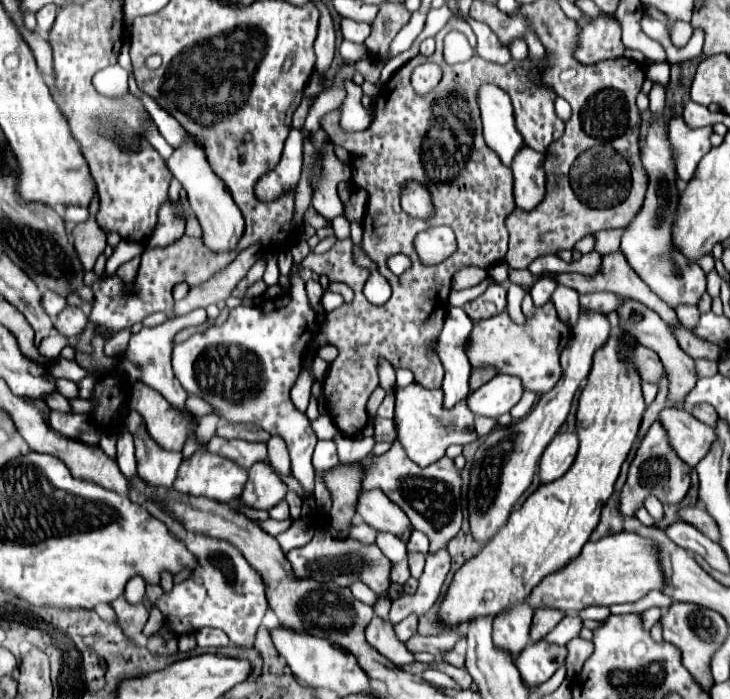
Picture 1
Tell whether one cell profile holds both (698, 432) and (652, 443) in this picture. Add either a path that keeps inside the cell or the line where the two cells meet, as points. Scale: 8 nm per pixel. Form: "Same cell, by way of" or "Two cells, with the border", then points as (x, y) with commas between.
Two cells, with the border (658, 420), (660, 420), (660, 423), (664, 425), (664, 429), (668, 432), (668, 441), (672, 445), (673, 450), (691, 468)

